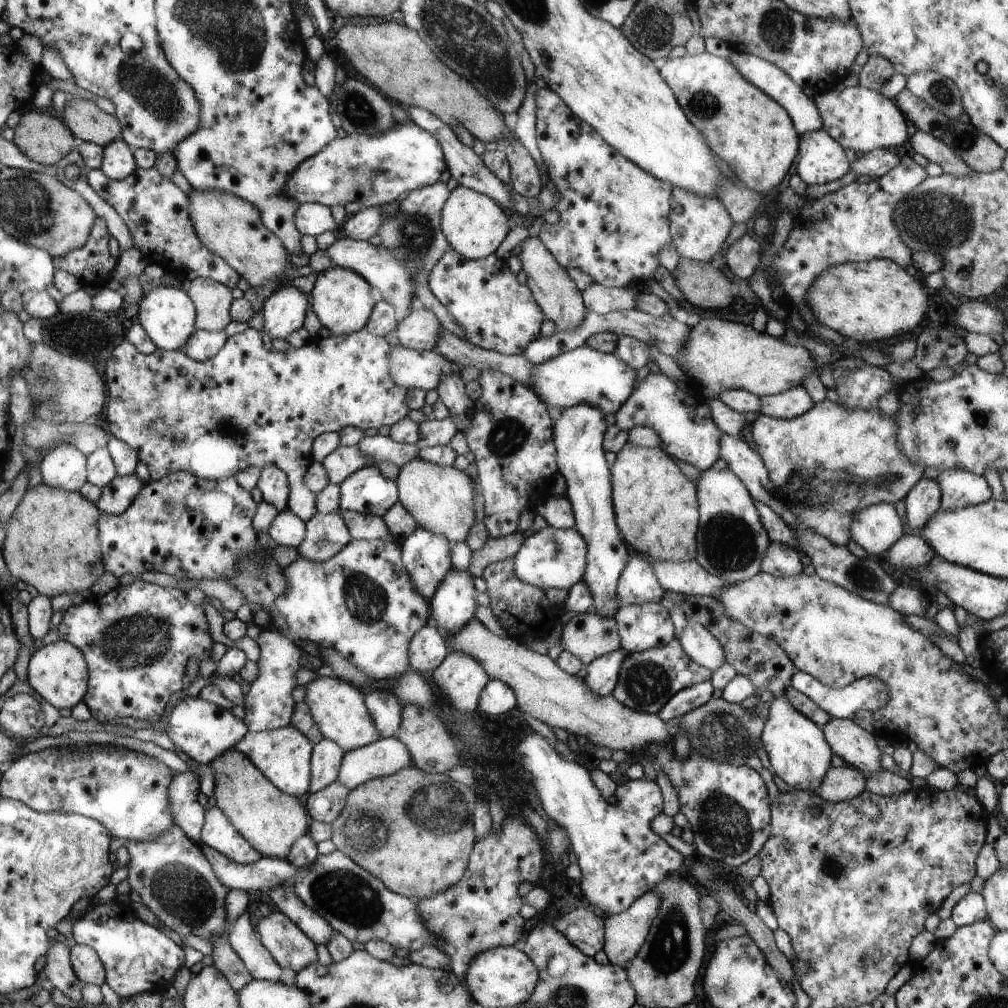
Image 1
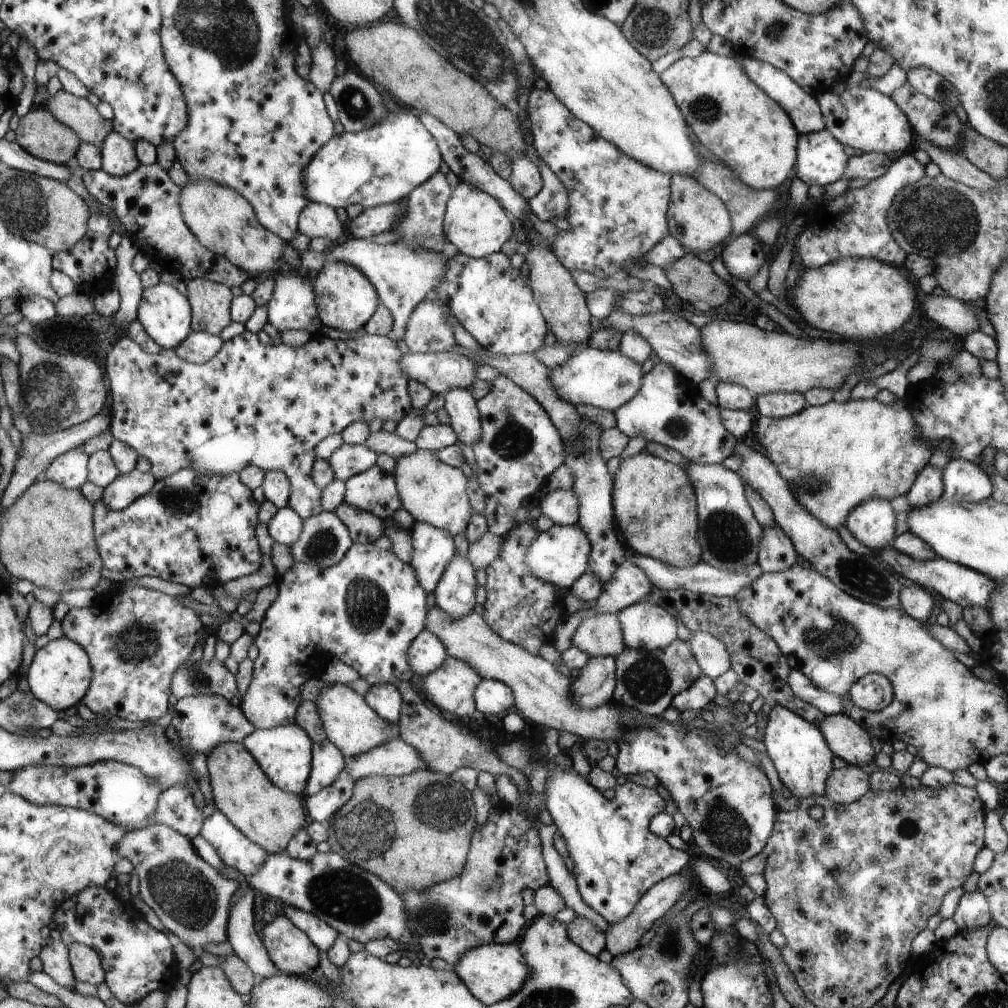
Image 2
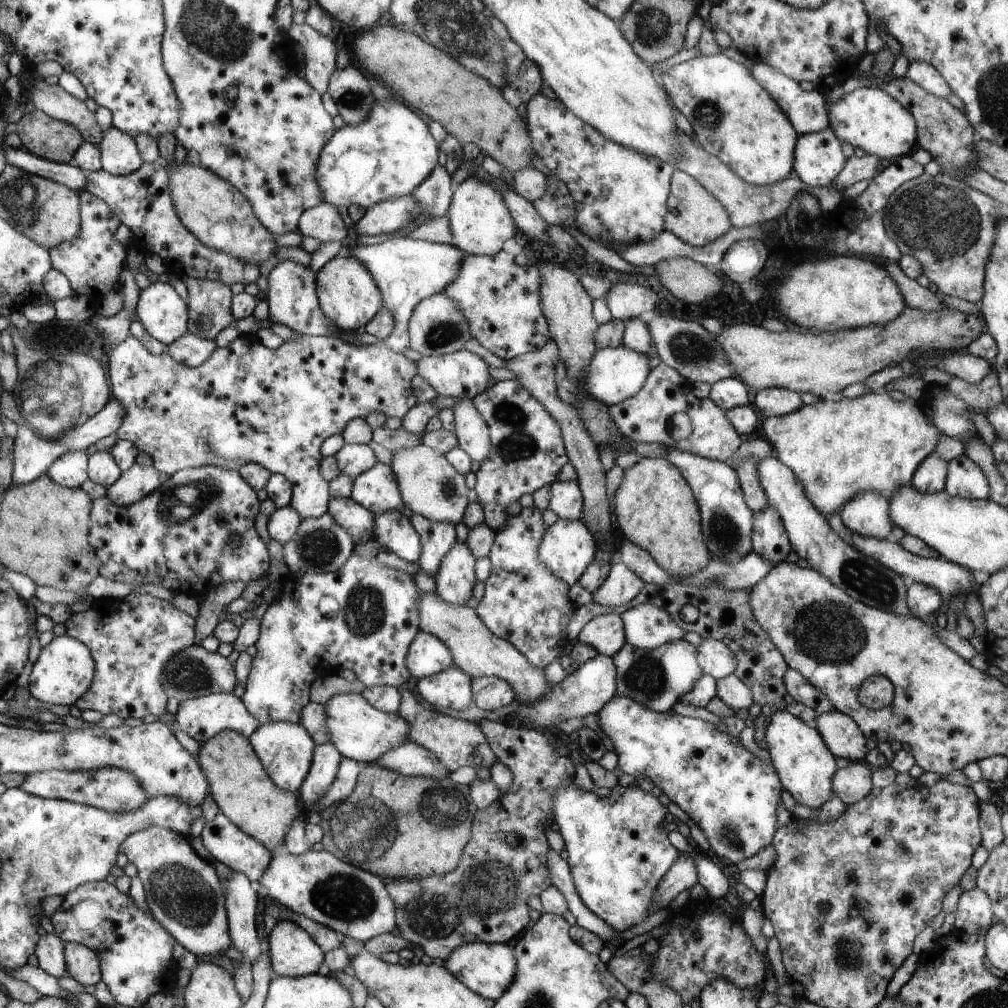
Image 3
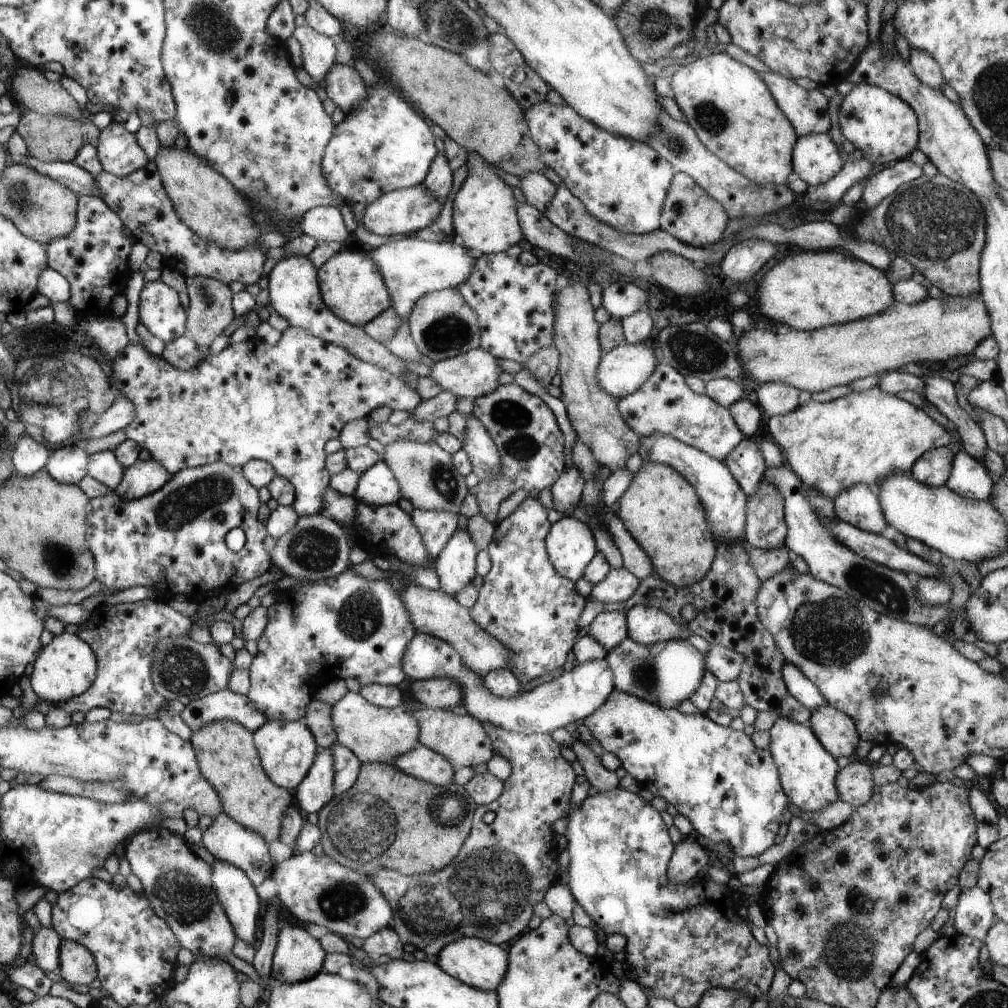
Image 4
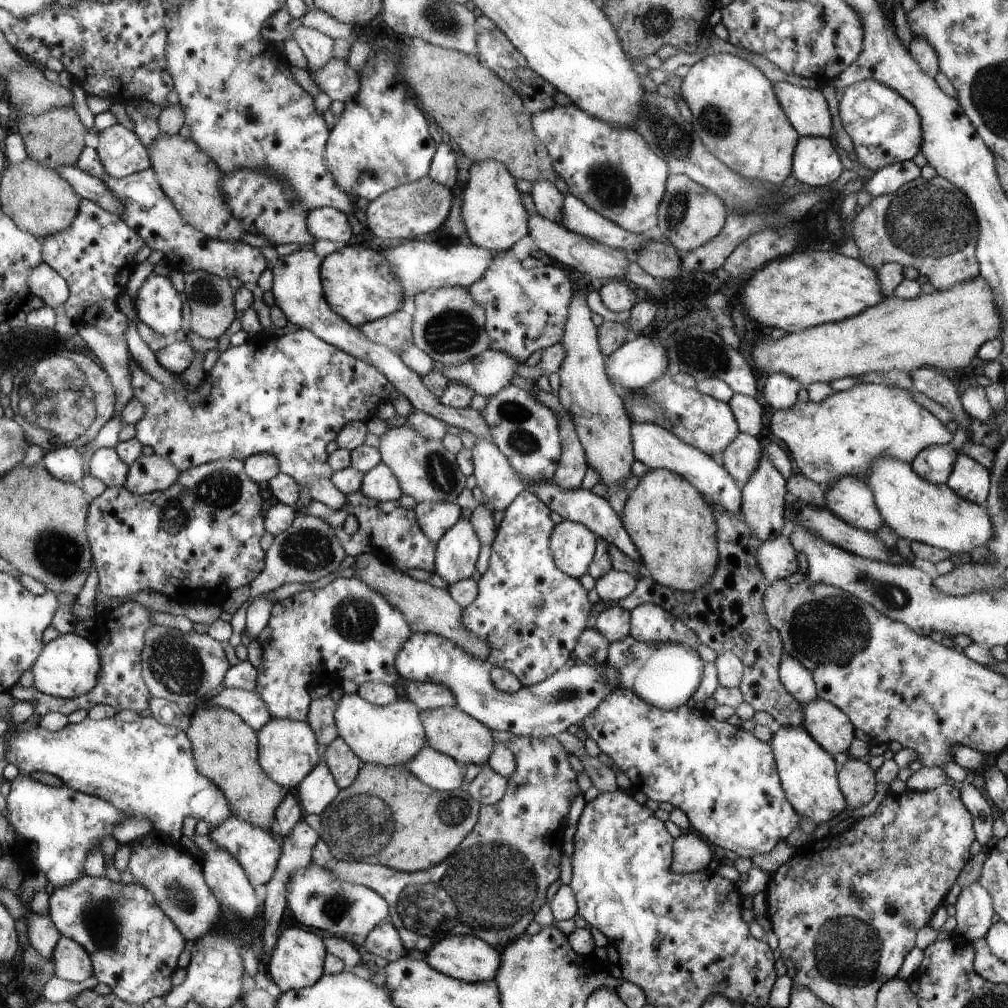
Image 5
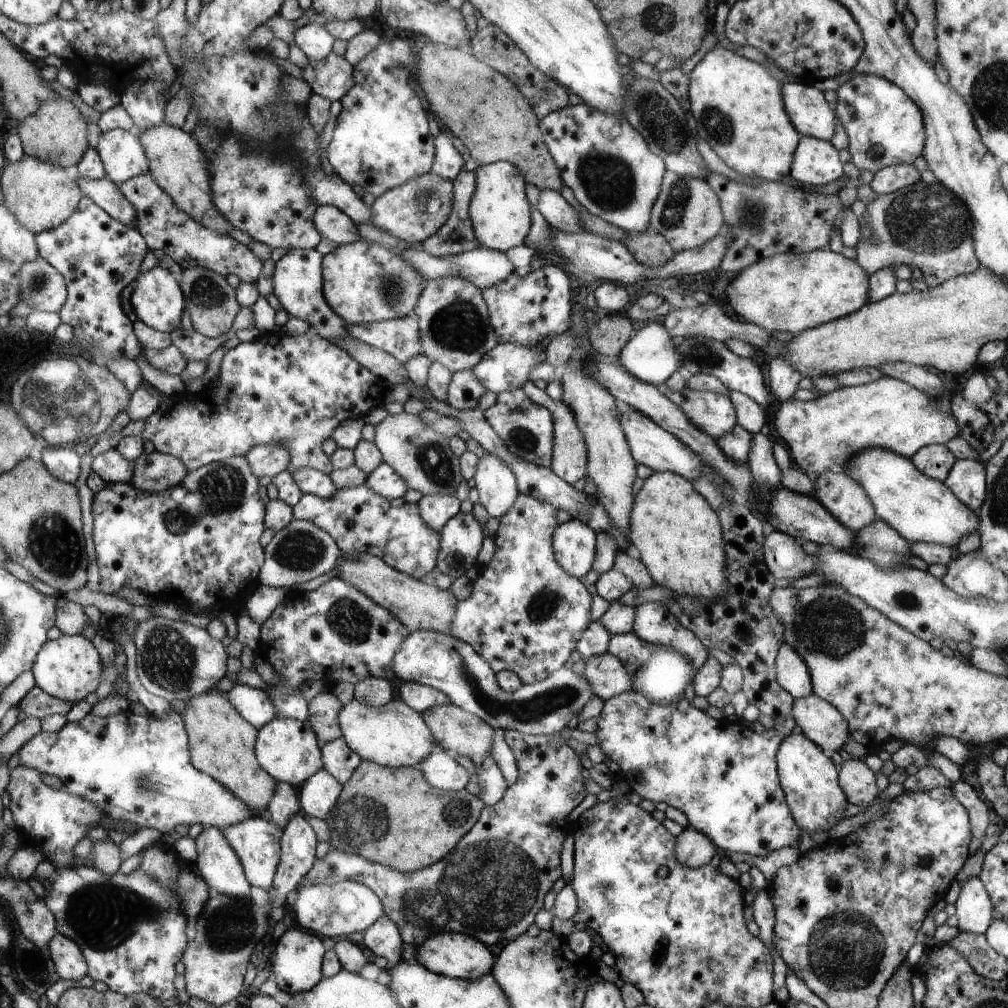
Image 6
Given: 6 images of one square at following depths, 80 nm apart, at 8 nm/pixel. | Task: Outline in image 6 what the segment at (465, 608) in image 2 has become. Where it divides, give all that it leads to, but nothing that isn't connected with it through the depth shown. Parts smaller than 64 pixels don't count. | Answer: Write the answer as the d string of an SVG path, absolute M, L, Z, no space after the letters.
M458 511L439 530L441 550L439 567L441 573L455 579L464 576L465 572L476 562L480 544L484 540L484 530L480 520L473 511Z

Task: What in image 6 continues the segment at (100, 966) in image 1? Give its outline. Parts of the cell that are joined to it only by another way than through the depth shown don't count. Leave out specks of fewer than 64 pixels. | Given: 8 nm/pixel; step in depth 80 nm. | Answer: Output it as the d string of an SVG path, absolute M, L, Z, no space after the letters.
M57 932L47 947L59 978L80 980L87 975L90 969L87 967L87 961L84 960L82 949L76 944L76 941Z

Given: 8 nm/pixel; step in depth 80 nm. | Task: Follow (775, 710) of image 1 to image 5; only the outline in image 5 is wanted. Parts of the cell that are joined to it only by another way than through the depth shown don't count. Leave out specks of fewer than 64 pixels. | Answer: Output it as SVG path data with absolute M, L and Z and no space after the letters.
M775 726L771 745L781 787L799 818L804 816L819 826L847 808L846 799L837 781L838 768L833 756L830 756L803 726Z

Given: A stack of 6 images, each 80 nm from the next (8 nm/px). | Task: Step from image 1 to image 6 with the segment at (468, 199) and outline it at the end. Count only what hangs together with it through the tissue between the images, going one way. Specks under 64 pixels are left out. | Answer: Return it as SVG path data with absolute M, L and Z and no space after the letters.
M498 161L482 165L474 172L477 174L477 188L471 200L470 213L472 216L475 235L482 246L495 251L505 252L522 244L528 236L530 228L530 208L526 198L526 181L520 169L508 161Z

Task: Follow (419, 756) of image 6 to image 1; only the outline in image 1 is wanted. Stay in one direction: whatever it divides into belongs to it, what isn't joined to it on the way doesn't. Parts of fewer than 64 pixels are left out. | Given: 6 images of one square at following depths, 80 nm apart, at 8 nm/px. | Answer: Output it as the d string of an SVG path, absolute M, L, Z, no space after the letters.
M318 677L308 683L304 702L311 707L311 715L322 730L323 738L335 741L344 748L344 752L365 747L382 738L379 728L376 728L374 718L368 712L366 696L360 688L354 688L347 681Z

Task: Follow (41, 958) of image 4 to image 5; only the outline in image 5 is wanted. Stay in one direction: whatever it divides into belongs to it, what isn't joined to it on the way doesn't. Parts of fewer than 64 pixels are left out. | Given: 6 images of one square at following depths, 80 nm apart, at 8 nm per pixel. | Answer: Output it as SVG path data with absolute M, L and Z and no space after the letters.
M29 905L25 907L27 913L23 917L26 920L26 936L30 945L44 958L51 960L62 934L56 928L51 916L38 914L32 911Z

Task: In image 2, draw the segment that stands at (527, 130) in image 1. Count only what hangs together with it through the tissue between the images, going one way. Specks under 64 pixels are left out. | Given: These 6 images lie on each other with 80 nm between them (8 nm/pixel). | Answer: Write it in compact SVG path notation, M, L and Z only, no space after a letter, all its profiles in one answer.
M540 157L539 162L538 171L542 179L542 190L528 201L531 212L542 221L552 222L556 218L566 219L569 209L568 190Z

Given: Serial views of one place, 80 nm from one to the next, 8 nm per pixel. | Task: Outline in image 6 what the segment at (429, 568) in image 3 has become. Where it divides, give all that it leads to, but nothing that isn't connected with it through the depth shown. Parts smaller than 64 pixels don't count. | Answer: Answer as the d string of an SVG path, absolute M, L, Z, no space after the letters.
M422 495L417 502L421 517L438 532L460 511L461 500L454 495Z

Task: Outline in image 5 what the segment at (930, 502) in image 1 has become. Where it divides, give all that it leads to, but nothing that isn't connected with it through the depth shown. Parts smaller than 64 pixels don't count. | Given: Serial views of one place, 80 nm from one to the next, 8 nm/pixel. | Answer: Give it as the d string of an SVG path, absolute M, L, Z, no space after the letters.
M949 444L929 446L914 457L910 466L927 481L945 484L957 455L957 450Z

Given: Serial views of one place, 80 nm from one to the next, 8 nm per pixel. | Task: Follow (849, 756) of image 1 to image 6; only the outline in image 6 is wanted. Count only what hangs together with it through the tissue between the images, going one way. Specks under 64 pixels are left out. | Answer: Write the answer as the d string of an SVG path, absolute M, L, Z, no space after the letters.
M813 692L808 693L808 696L793 700L791 715L797 724L797 730L817 747L823 751L842 752L842 746L849 738L848 725L832 704Z

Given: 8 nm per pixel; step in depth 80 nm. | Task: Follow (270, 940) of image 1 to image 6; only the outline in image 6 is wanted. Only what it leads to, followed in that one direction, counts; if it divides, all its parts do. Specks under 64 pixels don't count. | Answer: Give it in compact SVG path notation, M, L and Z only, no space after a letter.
M288 929L278 940L275 953L269 964L274 971L274 980L280 990L292 996L314 988L324 977L322 966L328 947L329 942L316 934L305 932L304 929Z

